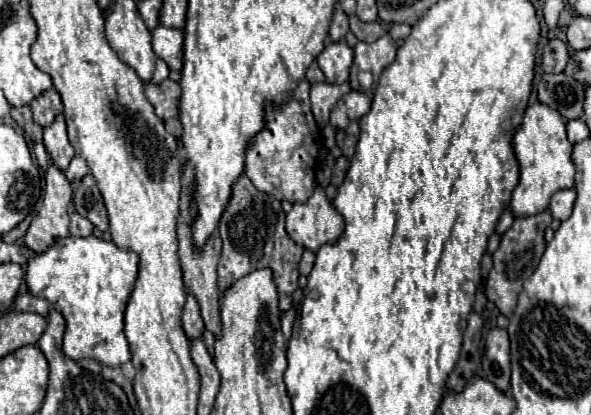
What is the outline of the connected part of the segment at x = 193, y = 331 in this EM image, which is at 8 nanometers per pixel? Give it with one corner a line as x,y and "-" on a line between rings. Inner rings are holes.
189,292
187,294
187,302
183,308
183,330
189,338
197,338
203,334
203,318
201,318
201,310
199,304
195,300
195,296

